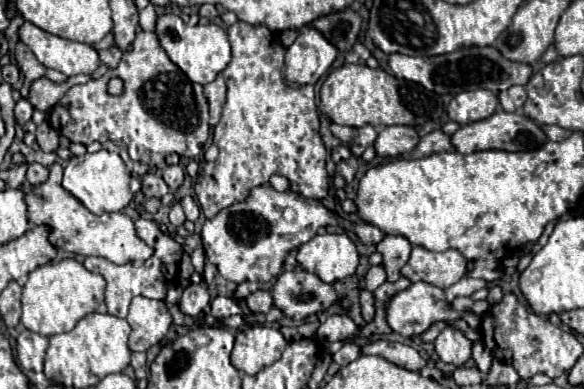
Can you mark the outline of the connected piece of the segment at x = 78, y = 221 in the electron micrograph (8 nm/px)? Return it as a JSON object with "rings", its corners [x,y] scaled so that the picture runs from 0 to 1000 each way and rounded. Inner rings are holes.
{"rings":[[[86,442],[86,458],[75,473],[45,488],[51,571],[89,581],[92,596],[86,602],[86,622],[96,638],[140,658],[175,658],[195,679],[229,679],[229,684],[243,684],[264,653],[264,638],[257,638],[247,617],[236,612],[223,555],[209,545],[164,555],[154,540],[140,535],[140,524],[134,524],[134,514],[127,514],[127,504],[120,504],[103,468],[106,468],[106,442],[103,452],[89,452]]]}

